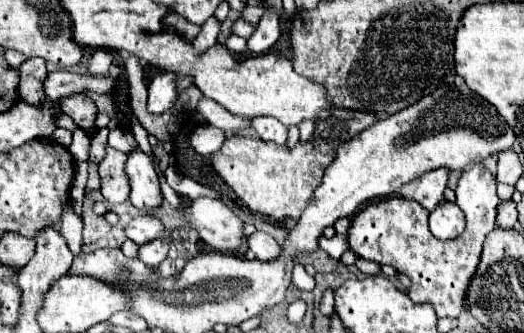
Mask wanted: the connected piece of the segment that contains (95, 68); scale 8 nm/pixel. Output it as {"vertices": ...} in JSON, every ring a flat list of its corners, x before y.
{"vertices":[[93,50,89,72,91,74,105,74,105,76,110,76,112,64,113,54,111,54,111,50]]}

